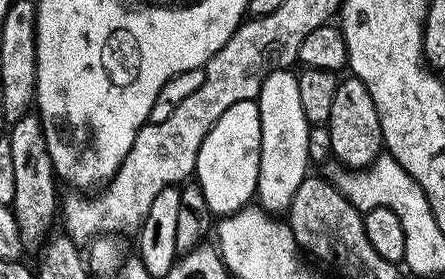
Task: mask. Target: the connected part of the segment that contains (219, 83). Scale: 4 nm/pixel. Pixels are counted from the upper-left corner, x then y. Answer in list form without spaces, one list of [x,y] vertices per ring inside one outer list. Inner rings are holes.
[[[262,16],[246,19],[240,28],[235,29],[233,37],[205,63],[203,86],[199,86],[195,94],[187,94],[187,98],[183,98],[183,102],[179,102],[163,122],[147,122],[141,127],[127,158],[123,158],[117,167],[117,173],[97,190],[102,192],[73,194],[77,196],[69,196],[66,200],[64,197],[59,212],[62,217],[65,215],[64,231],[67,235],[77,245],[85,246],[99,236],[132,233],[140,229],[159,190],[180,185],[180,180],[188,176],[190,179],[196,173],[199,146],[203,146],[203,138],[207,138],[211,126],[219,122],[223,110],[235,106],[235,102],[256,100],[265,77],[271,71],[269,59],[277,52],[278,69],[296,65],[297,51],[299,46],[303,46],[303,38],[324,24],[321,20],[264,20]]]

